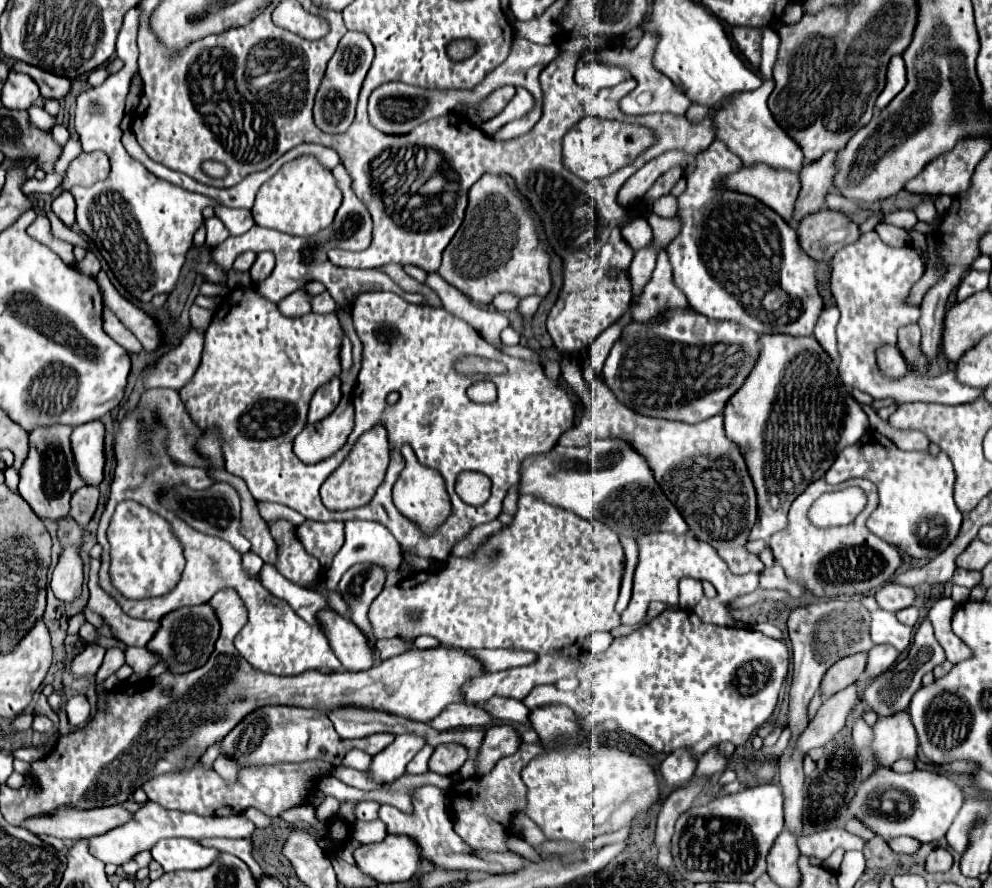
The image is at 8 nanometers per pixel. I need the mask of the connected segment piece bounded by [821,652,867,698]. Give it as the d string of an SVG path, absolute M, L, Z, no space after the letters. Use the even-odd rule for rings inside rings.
M863 652L839 660L833 668L827 670L827 674L823 678L823 684L821 684L823 696L829 698L835 692L855 684L863 676L865 668L867 668L867 654L863 654Z

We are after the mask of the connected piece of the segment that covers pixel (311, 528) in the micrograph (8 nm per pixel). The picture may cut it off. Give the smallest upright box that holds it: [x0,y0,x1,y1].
[297,520,343,570]

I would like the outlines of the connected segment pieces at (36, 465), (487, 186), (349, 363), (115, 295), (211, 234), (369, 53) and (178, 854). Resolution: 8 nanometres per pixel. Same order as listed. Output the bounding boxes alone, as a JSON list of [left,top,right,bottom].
[[19,424,85,520],[439,172,551,304],[341,332,353,372],[97,270,159,350],[205,216,230,248],[313,32,373,134],[151,838,221,872]]

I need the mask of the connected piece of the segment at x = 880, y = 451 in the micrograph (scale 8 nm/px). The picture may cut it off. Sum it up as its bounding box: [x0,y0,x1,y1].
[825,430,961,558]

